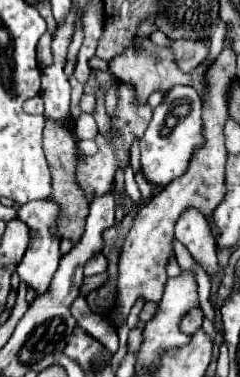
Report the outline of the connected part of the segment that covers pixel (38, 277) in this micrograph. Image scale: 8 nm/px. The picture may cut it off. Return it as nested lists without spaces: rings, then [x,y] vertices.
[[[35,200],[35,202],[27,202],[27,204],[19,206],[17,214],[19,214],[17,218],[23,220],[31,228],[31,242],[29,242],[29,248],[27,248],[21,264],[17,266],[17,274],[19,274],[21,282],[27,286],[27,290],[33,290],[35,296],[41,296],[41,294],[49,292],[51,278],[59,266],[59,240],[53,240],[53,236],[51,236],[51,226],[59,218],[59,206],[51,200]]]

